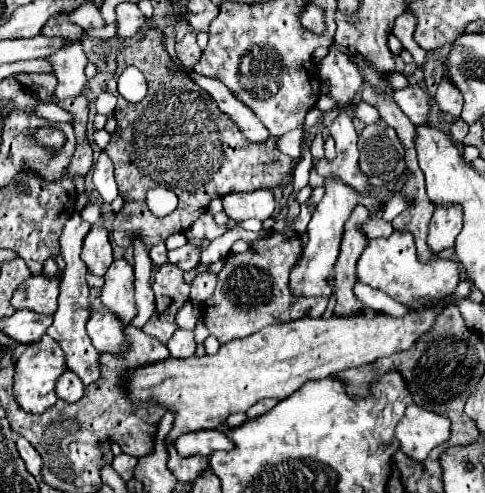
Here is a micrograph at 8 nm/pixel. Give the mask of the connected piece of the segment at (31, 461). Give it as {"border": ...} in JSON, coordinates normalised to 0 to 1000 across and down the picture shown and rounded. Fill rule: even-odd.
{"border":[[[37,886],[33,895],[33,907],[37,907],[37,919],[41,927],[49,931],[58,955],[70,963],[70,968],[82,968],[82,951],[87,951],[87,931],[78,923],[78,915],[49,890],[49,886]]]}

